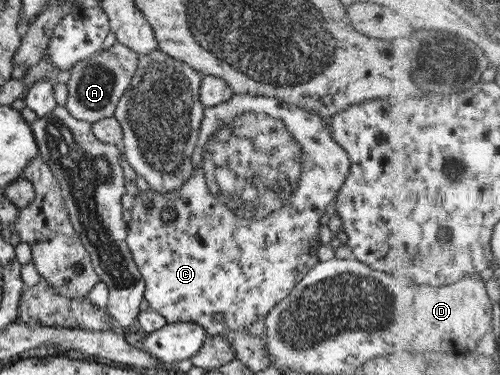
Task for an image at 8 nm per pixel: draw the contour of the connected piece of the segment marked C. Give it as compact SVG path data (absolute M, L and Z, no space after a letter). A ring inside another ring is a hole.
M231 95L221 104L202 107L202 119L198 126L198 135L194 149L190 154L191 165L194 169L175 190L158 193L153 189L139 191L134 196L133 204L130 208L130 221L126 227L126 246L131 252L133 263L143 280L143 296L147 301L148 309L163 316L167 324L195 323L204 328L206 336L221 335L224 330L235 330L236 328L248 328L255 321L263 321L265 316L277 302L285 299L288 292L299 283L309 269L315 267L318 258L315 256L318 246L317 226L319 218L324 213L325 206L331 203L336 197L337 191L341 188L345 177L350 169L350 162L347 153L333 140L330 127L323 119L315 113L309 114L307 111L297 112L296 106L291 106L288 102L279 102L275 97L264 97L255 95ZM278 116L289 116L289 122L281 122ZM152 201L153 210L147 214L145 203ZM171 208L175 216L172 221L163 222L159 218L162 210ZM215 314L222 314L221 320L213 320Z

